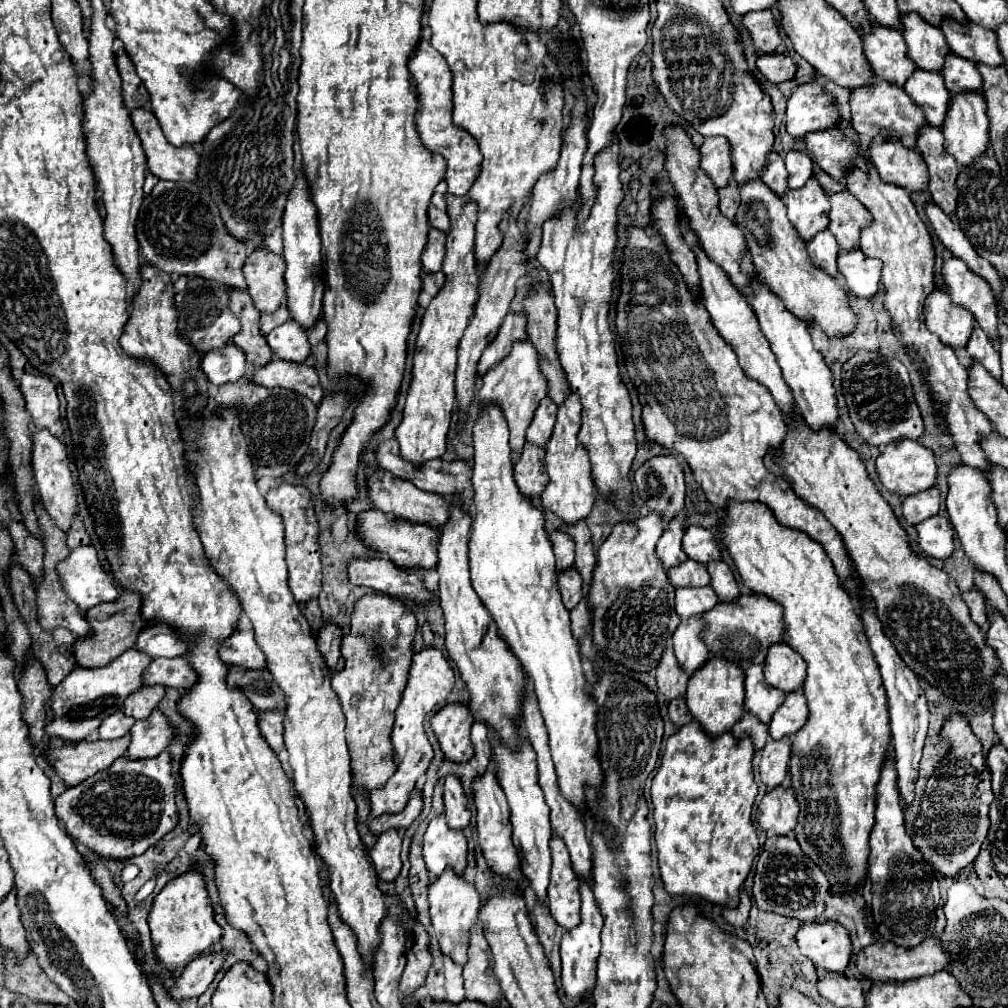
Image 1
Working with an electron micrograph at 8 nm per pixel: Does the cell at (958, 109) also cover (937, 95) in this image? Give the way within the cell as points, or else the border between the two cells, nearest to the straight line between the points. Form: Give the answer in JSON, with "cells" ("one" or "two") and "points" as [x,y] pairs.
{"cells":"two","points":[[941,128],[945,119],[945,114],[947,113],[949,100],[951,99],[952,95]]}

